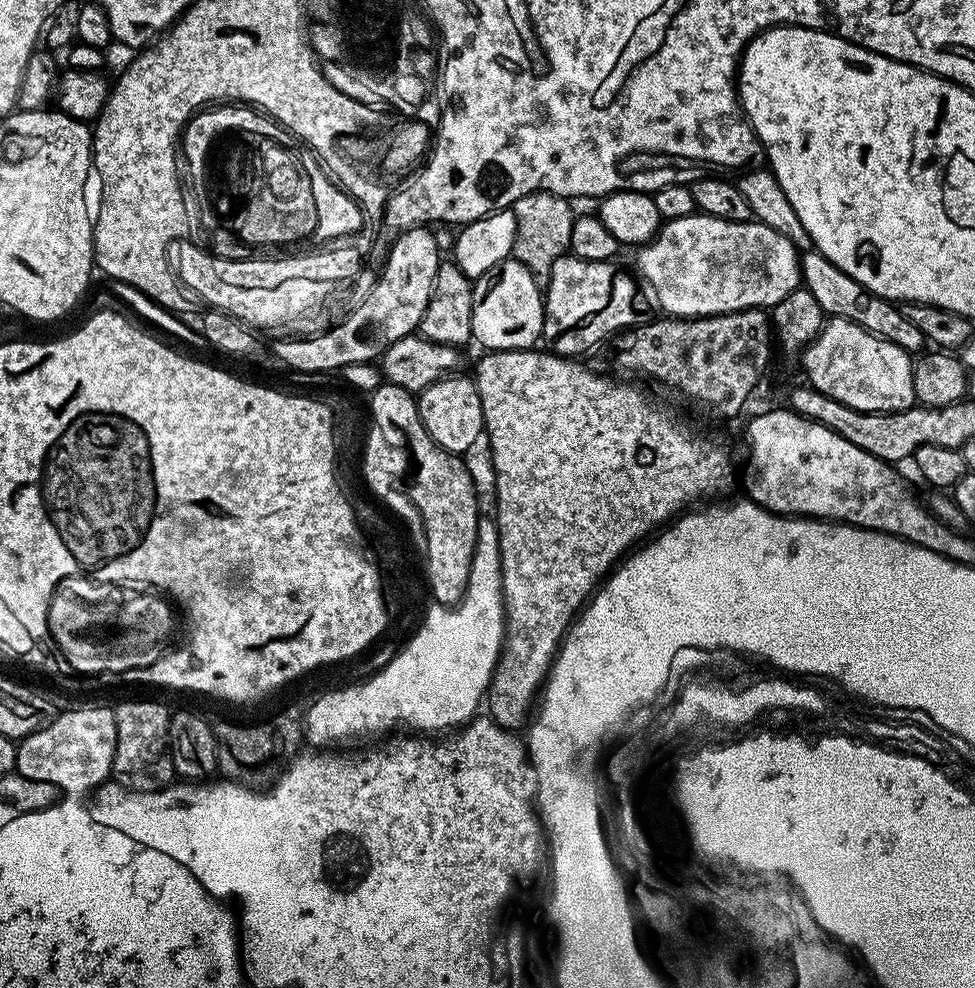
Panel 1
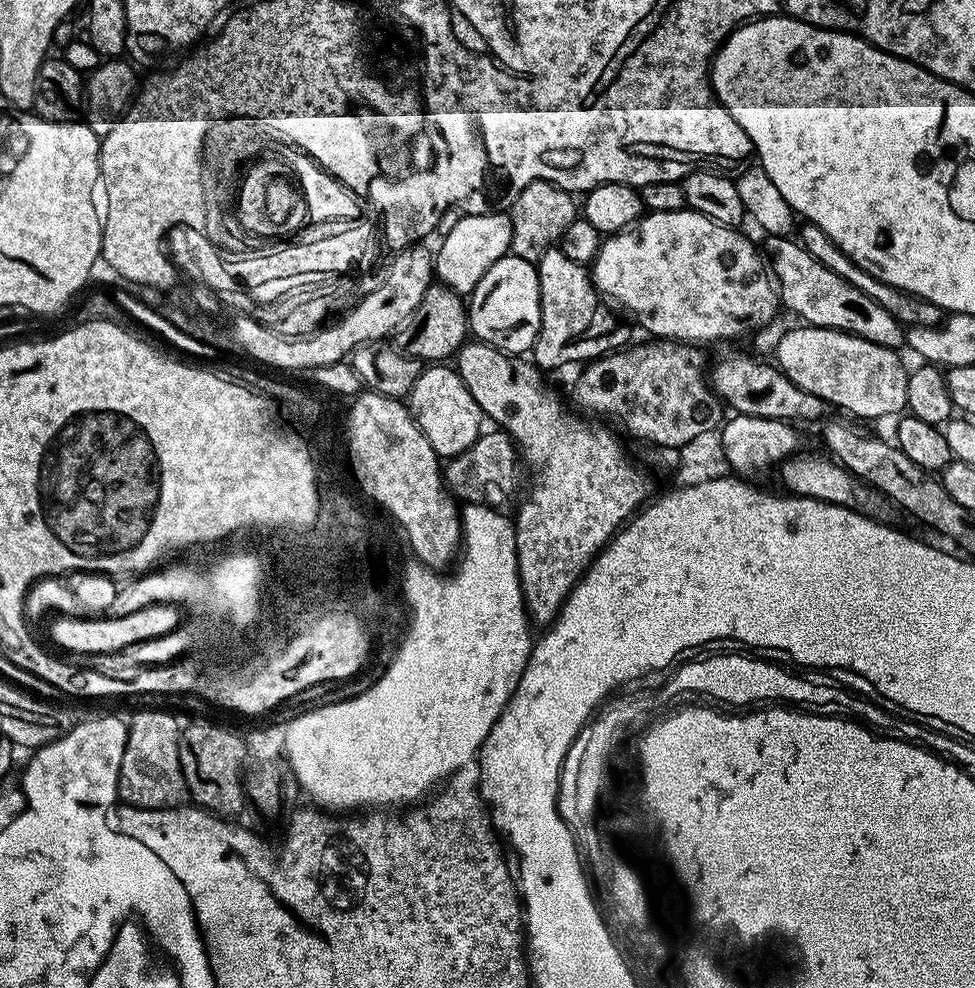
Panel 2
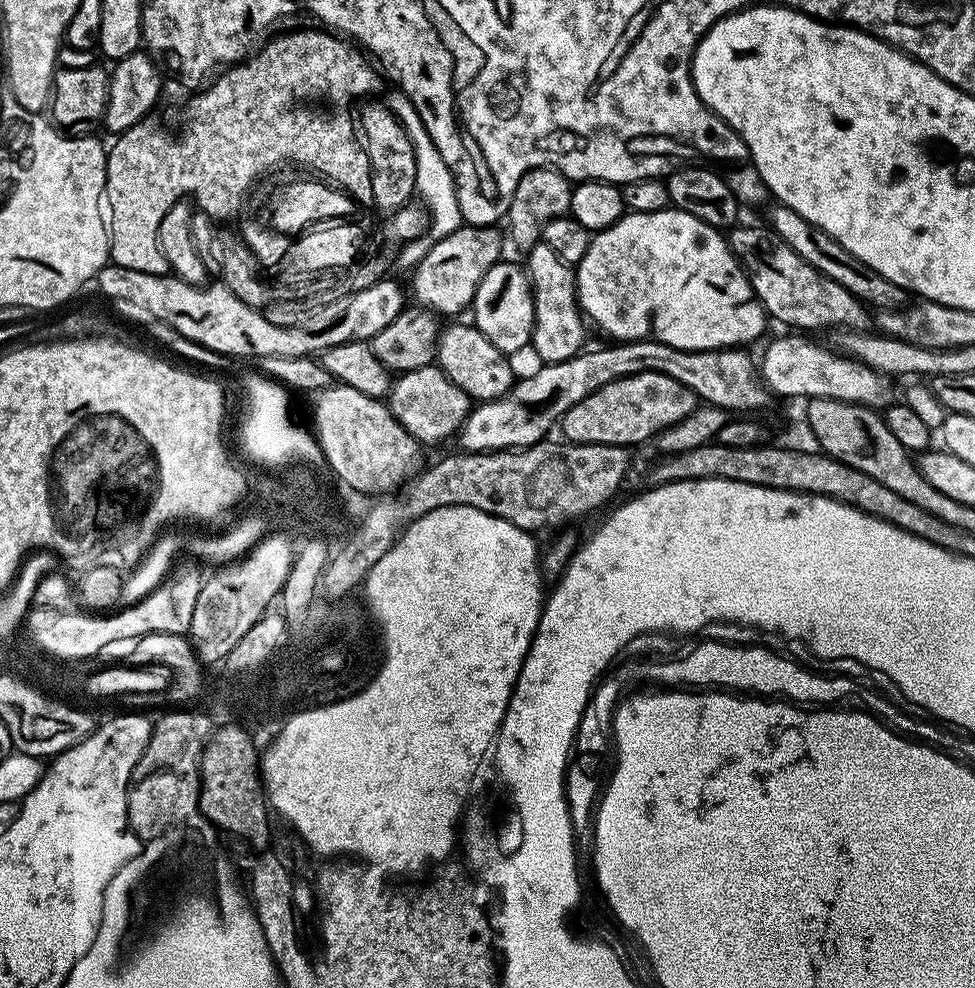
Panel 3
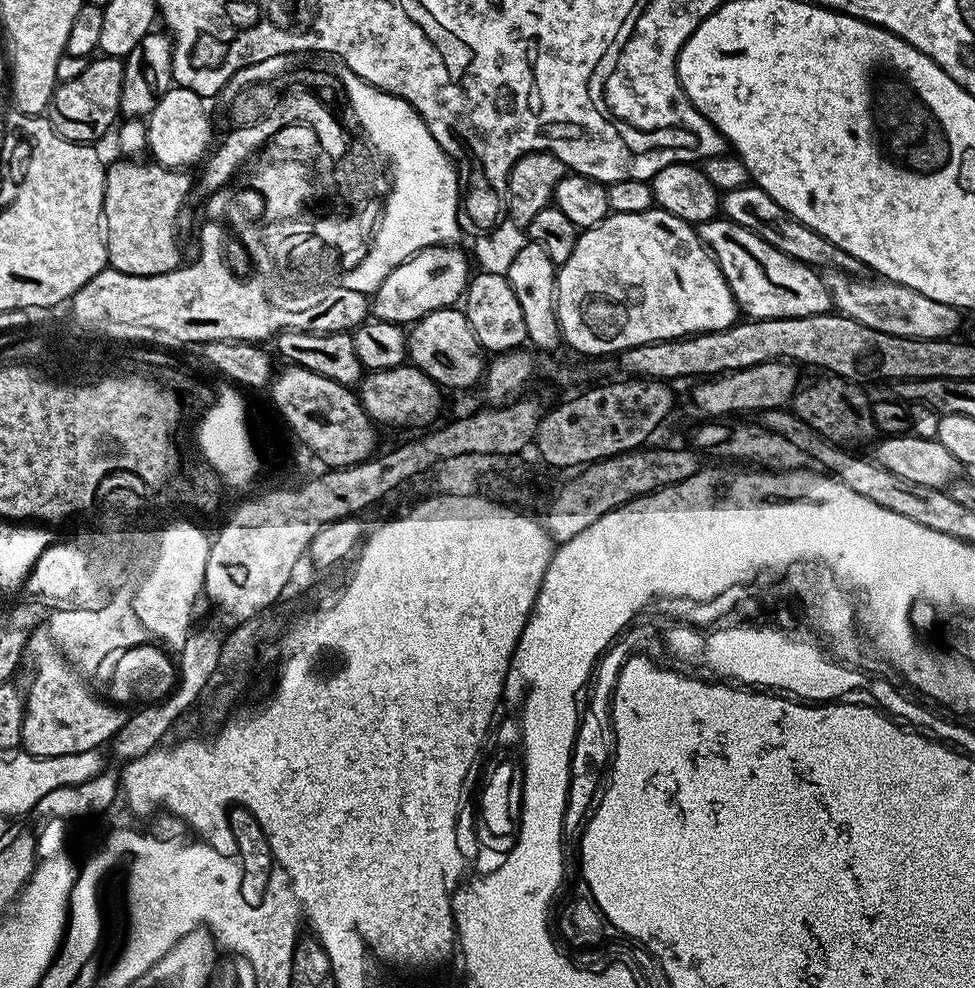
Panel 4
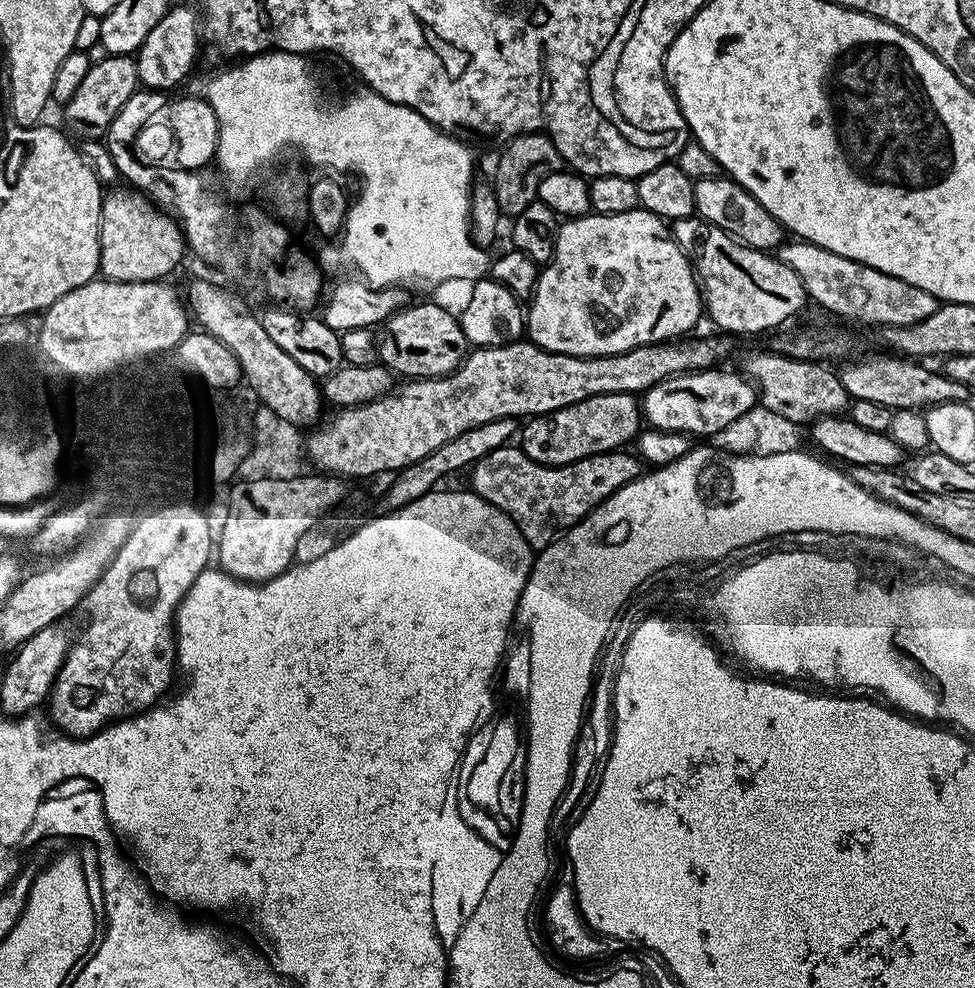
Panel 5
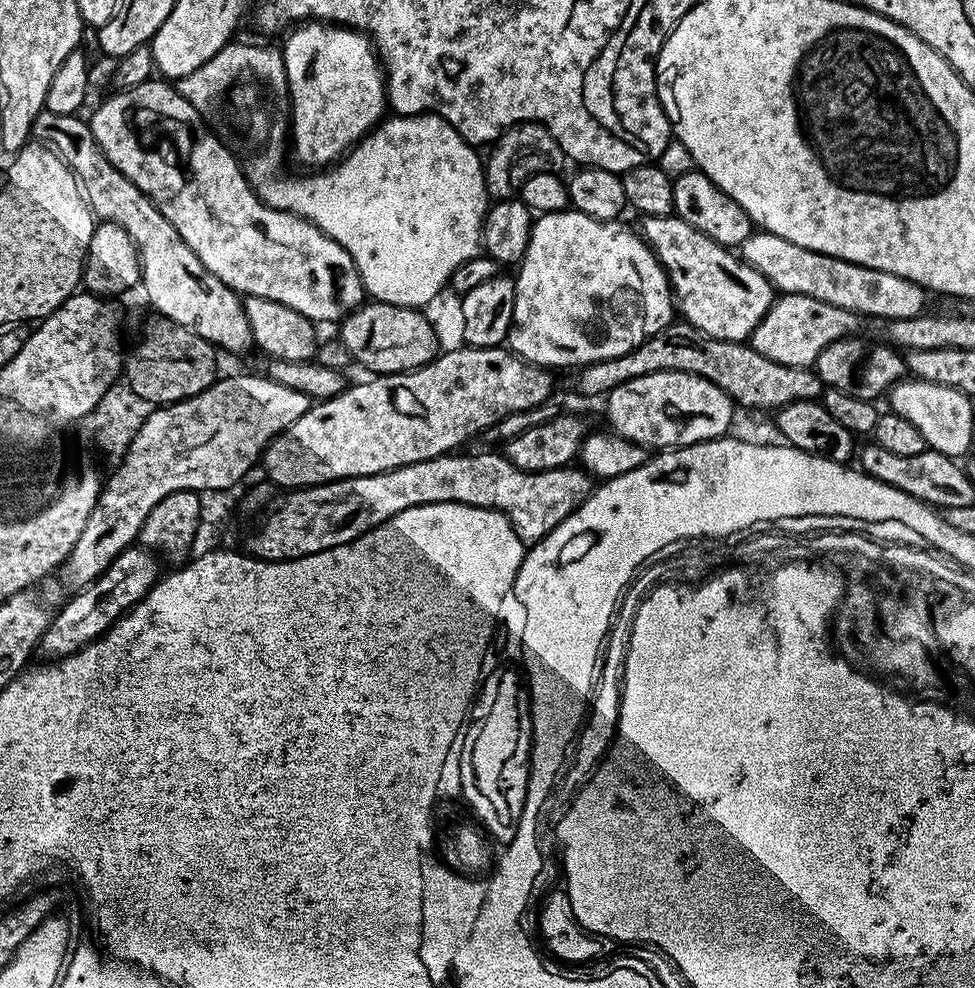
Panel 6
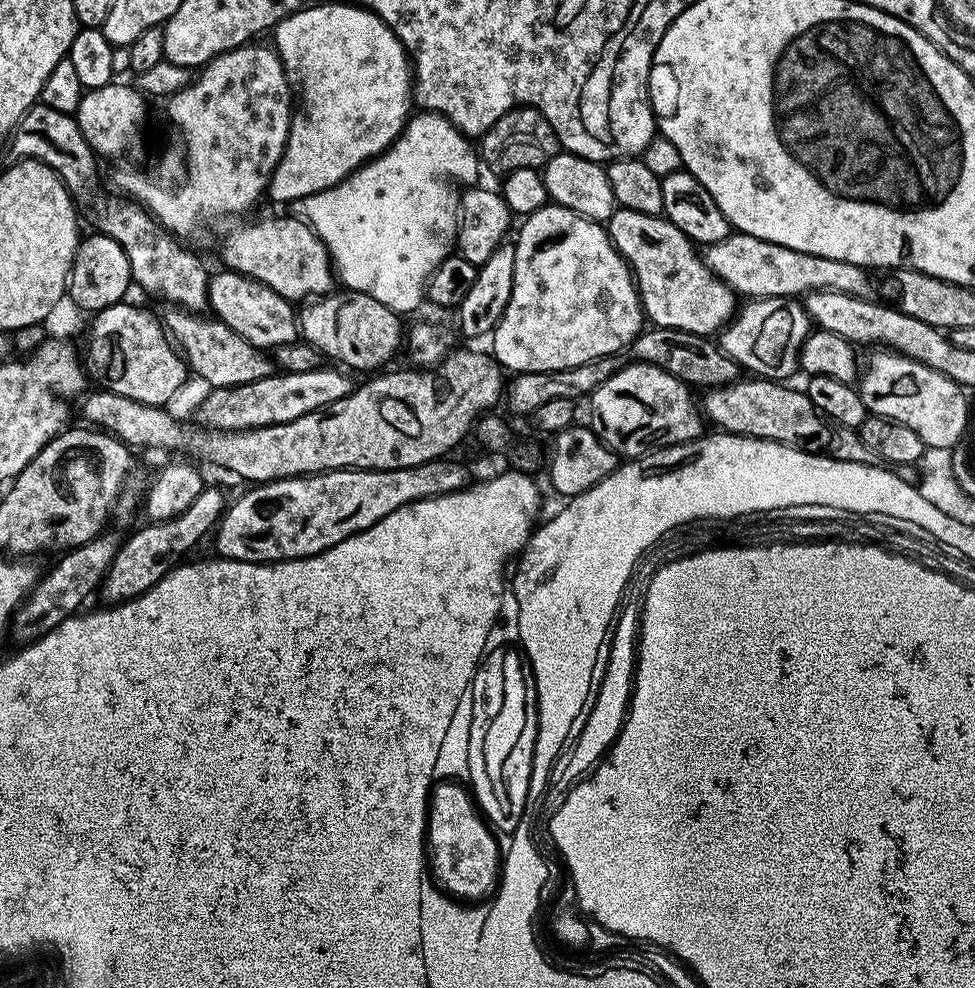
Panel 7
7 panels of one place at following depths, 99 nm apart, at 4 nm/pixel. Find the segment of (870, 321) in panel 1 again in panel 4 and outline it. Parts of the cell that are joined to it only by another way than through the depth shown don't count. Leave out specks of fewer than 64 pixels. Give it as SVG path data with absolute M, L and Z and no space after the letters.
M717 218L695 225L695 230L718 262L734 294L737 309L745 317L753 320L802 318L822 314L832 308L828 288L817 269L782 254L782 250L774 250L770 242L746 230L746 226L738 226L727 218Z

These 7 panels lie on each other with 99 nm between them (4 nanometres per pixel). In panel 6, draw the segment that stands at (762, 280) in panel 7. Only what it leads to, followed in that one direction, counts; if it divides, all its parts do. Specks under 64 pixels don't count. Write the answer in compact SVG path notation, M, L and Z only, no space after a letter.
M763 230L753 231L752 235L746 238L746 242L739 245L738 252L747 264L754 266L754 270L765 276L772 283L773 289L780 294L806 294L810 298L830 302L830 306L859 312L864 318L877 316L877 321L880 322L914 318L925 311L926 292L919 284L910 282L898 274L874 270L861 264L846 262L842 258L794 246L794 242L778 238L778 234L770 234Z

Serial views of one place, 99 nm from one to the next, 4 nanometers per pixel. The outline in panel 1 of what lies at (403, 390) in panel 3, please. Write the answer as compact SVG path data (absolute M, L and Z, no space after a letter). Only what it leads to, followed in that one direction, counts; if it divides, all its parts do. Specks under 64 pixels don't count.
M471 375L448 376L445 380L426 386L426 390L418 393L416 405L422 418L422 426L426 426L430 438L434 438L434 442L446 451L465 454L464 452L470 451L479 440L481 443L485 435L482 398Z

